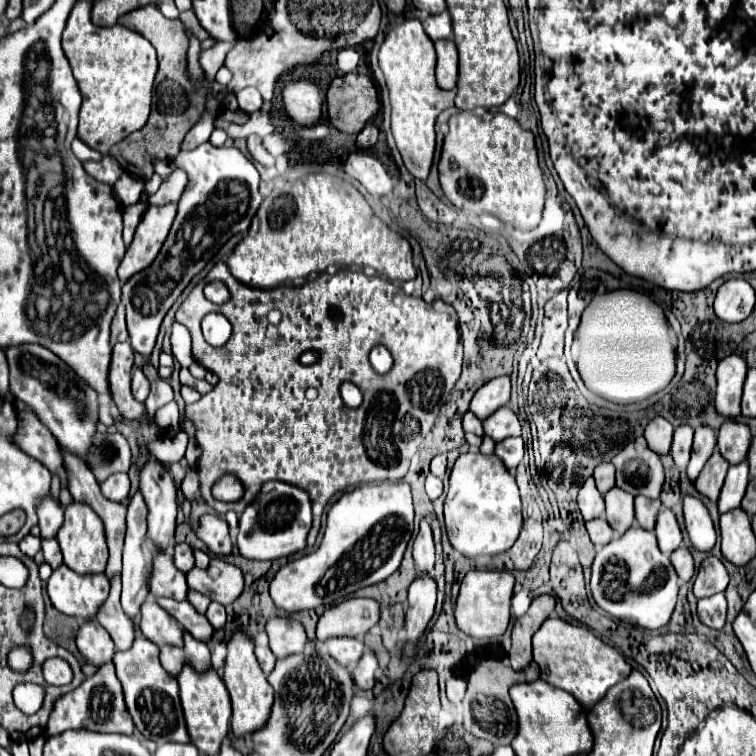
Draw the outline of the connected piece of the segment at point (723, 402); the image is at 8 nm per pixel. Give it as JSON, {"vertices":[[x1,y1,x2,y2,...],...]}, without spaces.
{"vertices":[[731,353,727,355,719,367,717,367,717,411,725,417,739,417,741,415,741,395,743,395,743,383,747,375,747,361]]}

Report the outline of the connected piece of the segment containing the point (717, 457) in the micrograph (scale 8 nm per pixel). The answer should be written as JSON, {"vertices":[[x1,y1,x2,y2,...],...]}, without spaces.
{"vertices":[[715,449,715,453,709,457,709,461,705,463,703,471,699,473,697,481,695,481,695,487,701,495,717,501,719,497,719,491,723,487,723,479,725,479,725,473,729,469,729,463,727,459,723,459,723,455]]}

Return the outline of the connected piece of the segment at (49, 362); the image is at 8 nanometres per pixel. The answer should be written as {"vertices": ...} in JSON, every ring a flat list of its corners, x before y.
{"vertices":[[15,345,7,347,5,355,11,369,11,393,15,399,27,403,39,417,39,421,55,435,55,439,75,455,87,455,87,443,95,435,97,395,87,387,67,363,63,363,53,351,43,345]]}

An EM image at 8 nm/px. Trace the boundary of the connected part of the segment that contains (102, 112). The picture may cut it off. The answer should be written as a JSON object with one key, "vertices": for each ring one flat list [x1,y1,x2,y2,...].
{"vertices":[[77,1,73,6,63,31,63,51,83,95,77,135,91,149,107,155,115,143,147,123,157,73,157,55,143,35,125,29,123,25,95,27,91,23,91,8,90,1]]}

